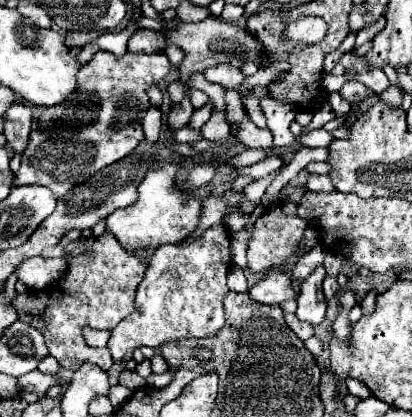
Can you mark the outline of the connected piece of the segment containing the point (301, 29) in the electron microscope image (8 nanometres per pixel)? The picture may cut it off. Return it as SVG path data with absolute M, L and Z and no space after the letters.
M307 16L307 18L299 18L297 22L291 22L285 28L283 40L291 44L301 44L301 46L313 46L327 36L327 30L329 26L323 18Z

